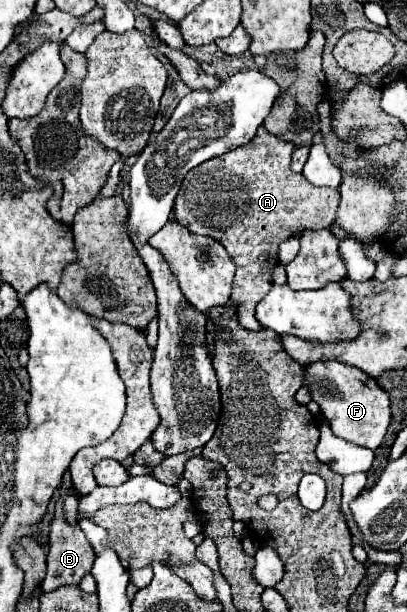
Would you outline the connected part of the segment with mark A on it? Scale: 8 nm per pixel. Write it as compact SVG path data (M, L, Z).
M259 127L247 145L191 169L175 199L175 219L191 233L217 239L237 265L229 303L239 325L247 331L263 329L253 317L253 305L271 289L271 271L279 261L279 243L297 233L297 229L329 227L337 211L339 189L313 187L303 175L291 171L289 159L293 149L287 141Z

